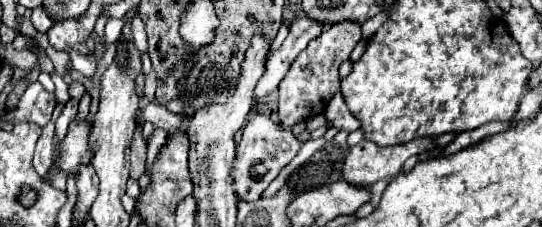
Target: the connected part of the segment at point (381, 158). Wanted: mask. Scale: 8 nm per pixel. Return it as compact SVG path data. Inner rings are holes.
M416 138L408 144L380 148L368 140L352 146L342 162L342 180L356 188L370 188L382 178L396 176L404 162L424 150L436 148L434 138Z

